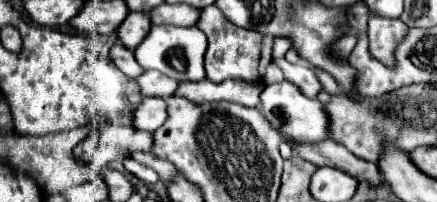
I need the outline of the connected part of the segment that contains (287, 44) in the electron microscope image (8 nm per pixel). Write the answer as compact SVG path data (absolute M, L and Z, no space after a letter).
M275 37L272 49L273 59L284 57L290 48L291 48L291 42L288 38Z

